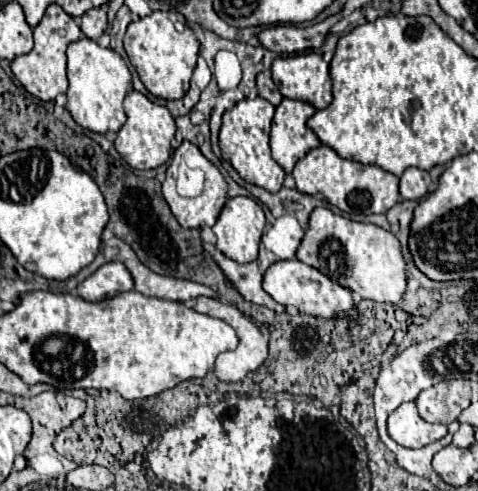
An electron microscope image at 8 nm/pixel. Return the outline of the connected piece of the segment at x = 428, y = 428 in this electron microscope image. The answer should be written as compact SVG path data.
M404 402L388 416L388 434L406 448L422 448L446 436L446 424L430 424L420 418L414 402Z

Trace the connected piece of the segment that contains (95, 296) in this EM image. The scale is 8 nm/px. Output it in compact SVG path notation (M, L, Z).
M108 262L100 266L90 278L78 284L76 292L88 302L98 302L108 296L118 296L122 292L134 290L134 280L130 270L122 262Z

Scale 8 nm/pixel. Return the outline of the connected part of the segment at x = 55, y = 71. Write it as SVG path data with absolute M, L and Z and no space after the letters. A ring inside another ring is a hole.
M50 4L42 22L34 30L34 48L32 52L18 56L12 60L12 72L20 80L20 84L36 98L48 102L54 100L58 94L64 94L68 88L66 78L66 48L70 42L82 36L80 26L72 16L68 16L58 4Z

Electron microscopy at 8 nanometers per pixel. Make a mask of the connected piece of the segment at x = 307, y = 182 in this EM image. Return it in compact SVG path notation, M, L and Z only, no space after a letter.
M318 146L296 162L292 176L302 194L322 194L332 206L348 214L382 214L390 210L398 198L398 178L380 166L364 166L338 156L330 146Z

